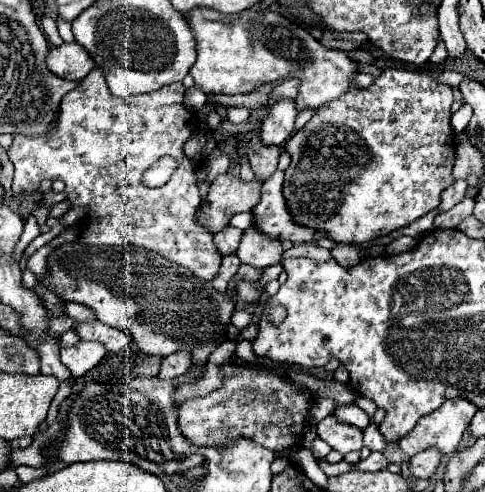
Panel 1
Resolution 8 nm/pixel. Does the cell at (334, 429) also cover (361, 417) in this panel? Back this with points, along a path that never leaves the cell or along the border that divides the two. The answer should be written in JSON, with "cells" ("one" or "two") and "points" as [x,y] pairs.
{"cells":"two","points":[[334,415],[339,420],[341,420],[341,422],[348,422],[349,424],[354,424],[355,426],[357,426],[357,428],[360,428],[363,431]]}

